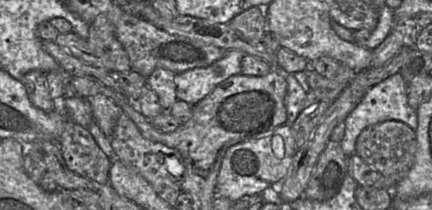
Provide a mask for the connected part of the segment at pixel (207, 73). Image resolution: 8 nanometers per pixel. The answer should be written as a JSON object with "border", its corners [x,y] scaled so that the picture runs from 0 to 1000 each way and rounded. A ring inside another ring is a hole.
{"border":[[[556,238],[523,243],[519,267],[481,319],[410,348],[403,386],[407,462],[449,505],[502,405],[537,357],[558,348],[558,286],[569,257]]]}

